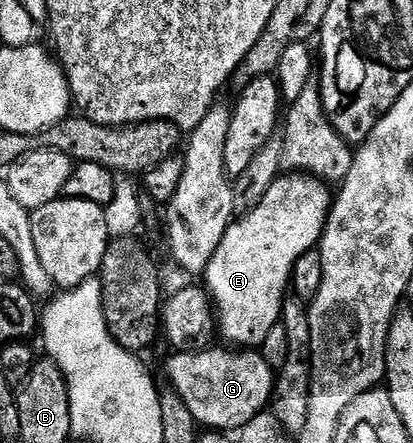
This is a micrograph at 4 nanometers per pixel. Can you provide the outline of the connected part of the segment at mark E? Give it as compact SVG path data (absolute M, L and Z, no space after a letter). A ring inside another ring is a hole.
M287 172L282 176L275 179L274 184L269 188L269 192L265 192L265 196L260 198L254 206L250 207L246 211L247 214L243 219L240 217L238 220L232 221L231 225L228 226L225 236L221 240L221 244L217 248L217 252L213 256L213 260L207 265L205 271L206 289L209 291L211 301L217 311L217 330L221 335L224 334L228 338L228 343L234 344L239 348L255 348L258 347L258 342L263 342L271 334L271 329L276 325L277 327L281 322L281 315L285 305L285 299L283 299L283 293L287 290L287 281L291 278L291 269L298 264L299 258L303 258L307 253L314 251L316 247L320 245L323 231L327 229L327 215L331 212L331 203L333 201L333 194L330 190L328 183L324 182L321 178L312 178L309 174L302 172Z

